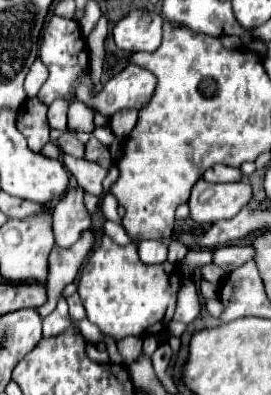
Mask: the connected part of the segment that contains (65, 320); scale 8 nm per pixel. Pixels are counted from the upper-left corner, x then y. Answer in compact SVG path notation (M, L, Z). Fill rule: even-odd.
M60 297L58 307L44 319L44 337L58 335L60 331L68 331L68 329L76 329L78 331L78 323L70 317L66 301Z

